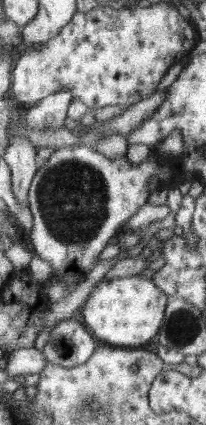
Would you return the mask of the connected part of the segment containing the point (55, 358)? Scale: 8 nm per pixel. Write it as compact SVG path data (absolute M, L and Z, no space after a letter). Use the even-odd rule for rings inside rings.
M70 318L56 325L43 352L48 362L74 368L88 363L97 348L84 322Z

